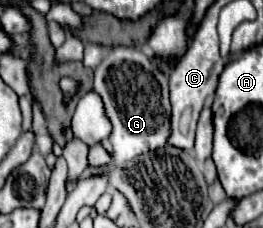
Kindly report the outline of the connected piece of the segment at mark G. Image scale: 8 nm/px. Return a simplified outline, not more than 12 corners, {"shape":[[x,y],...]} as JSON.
{"shape":[[117,46],[93,90],[113,122],[115,164],[169,144],[169,80]]}

